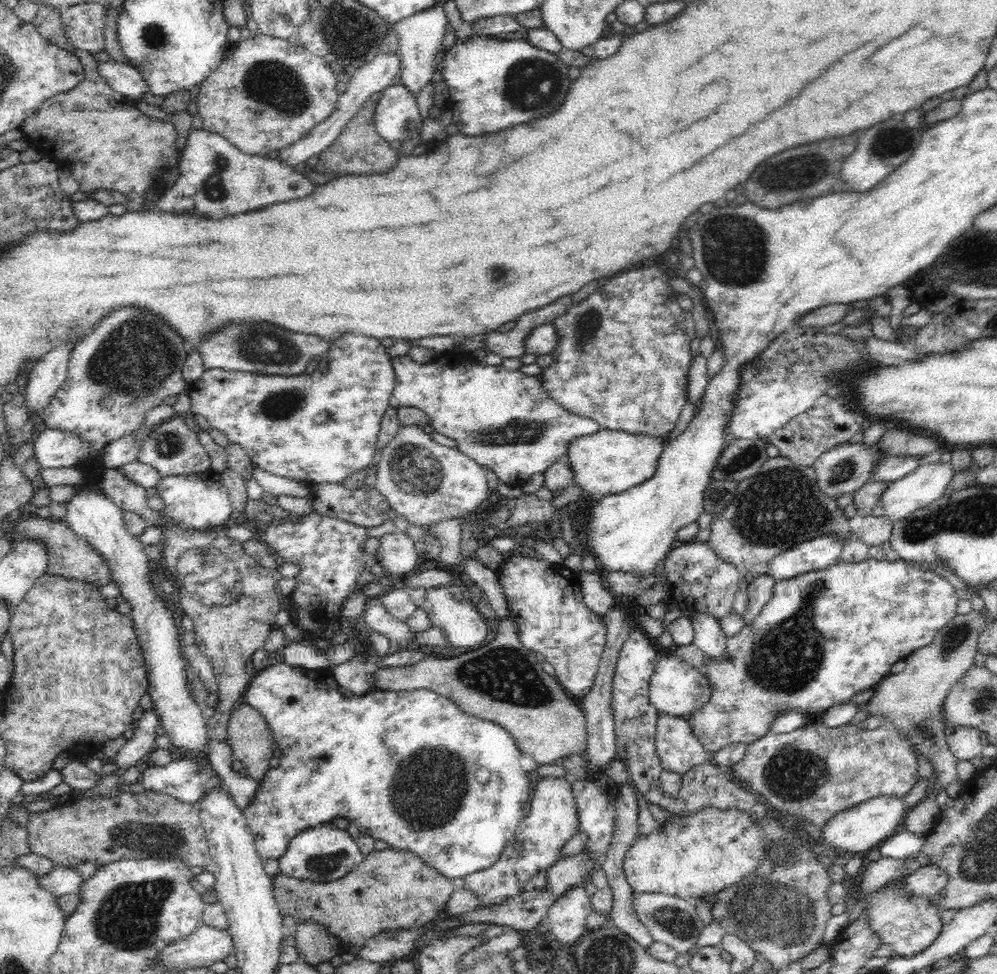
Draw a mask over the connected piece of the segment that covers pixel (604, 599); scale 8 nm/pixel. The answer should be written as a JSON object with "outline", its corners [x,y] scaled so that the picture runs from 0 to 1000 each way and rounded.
{"outline":[[[599,583],[596,587],[588,588],[583,585],[579,588],[583,600],[582,609],[588,622],[607,636],[608,628],[616,623],[616,611],[611,607],[606,595],[608,585]]]}

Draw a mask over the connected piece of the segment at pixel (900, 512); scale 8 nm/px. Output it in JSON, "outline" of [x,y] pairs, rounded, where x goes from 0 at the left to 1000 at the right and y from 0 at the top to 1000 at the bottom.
{"outline":[[[953,474],[923,477],[907,491],[894,495],[885,504],[882,520],[894,535],[907,534],[917,524],[945,510],[957,488]]]}

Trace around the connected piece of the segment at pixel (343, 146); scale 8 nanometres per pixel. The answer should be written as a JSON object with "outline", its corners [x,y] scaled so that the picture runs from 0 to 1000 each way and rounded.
{"outline":[[[381,94],[373,97],[365,105],[365,109],[357,115],[357,119],[354,119],[349,127],[346,127],[339,143],[320,159],[320,167],[315,171],[317,177],[335,180],[340,178],[345,178],[345,180],[383,179],[383,177],[389,177],[391,172],[397,170],[397,166],[401,162],[399,154],[384,144],[375,129],[375,115],[381,100]]]}

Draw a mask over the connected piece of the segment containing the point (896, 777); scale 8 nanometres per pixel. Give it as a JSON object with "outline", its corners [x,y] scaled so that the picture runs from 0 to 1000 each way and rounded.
{"outline":[[[808,742],[796,752],[788,754],[770,752],[749,765],[746,780],[731,789],[735,801],[758,813],[771,831],[777,832],[785,839],[797,844],[808,842],[820,850],[826,850],[826,846],[837,836],[857,830],[881,816],[907,818],[924,798],[921,776],[915,765],[889,745],[865,749],[863,742],[851,742],[837,747],[826,742]]]}

